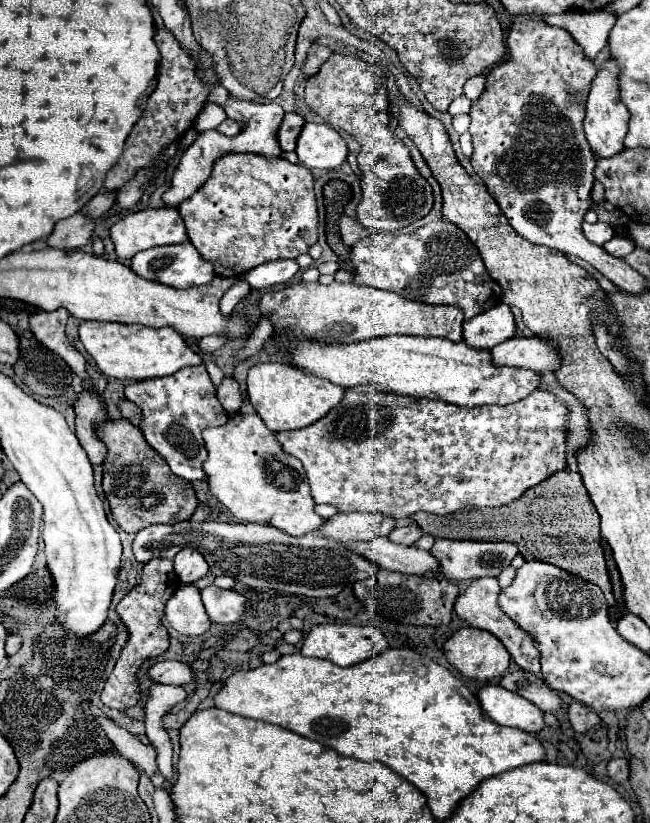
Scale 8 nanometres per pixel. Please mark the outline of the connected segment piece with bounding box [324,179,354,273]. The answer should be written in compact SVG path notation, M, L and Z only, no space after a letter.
M330 181L324 187L324 205L326 205L326 237L328 237L328 245L332 247L332 251L340 257L338 265L340 269L346 269L350 273L354 273L354 267L350 263L350 247L346 247L340 239L340 229L338 229L338 219L344 213L346 203L352 199L352 189L348 183L344 181Z

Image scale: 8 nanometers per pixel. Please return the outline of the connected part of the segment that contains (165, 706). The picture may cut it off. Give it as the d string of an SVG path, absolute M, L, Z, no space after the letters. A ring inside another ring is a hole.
M152 685L148 693L148 701L144 705L144 725L146 725L146 737L150 739L150 745L156 749L156 761L158 771L172 781L172 743L168 733L162 727L162 717L172 711L174 705L178 705L186 697L186 691L182 686L176 685Z

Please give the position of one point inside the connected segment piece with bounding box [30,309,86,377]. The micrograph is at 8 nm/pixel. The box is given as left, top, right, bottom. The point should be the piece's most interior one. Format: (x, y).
(48, 328)

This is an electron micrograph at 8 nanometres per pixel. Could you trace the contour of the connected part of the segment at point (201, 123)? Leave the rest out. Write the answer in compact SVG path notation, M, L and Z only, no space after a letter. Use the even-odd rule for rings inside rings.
M206 102L195 120L194 127L199 132L216 129L226 117L222 107L211 102Z

